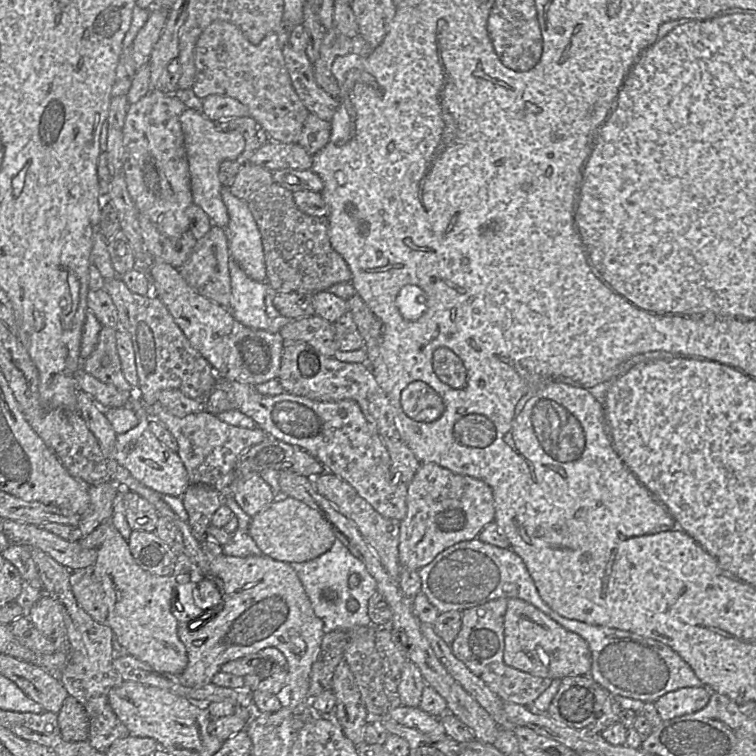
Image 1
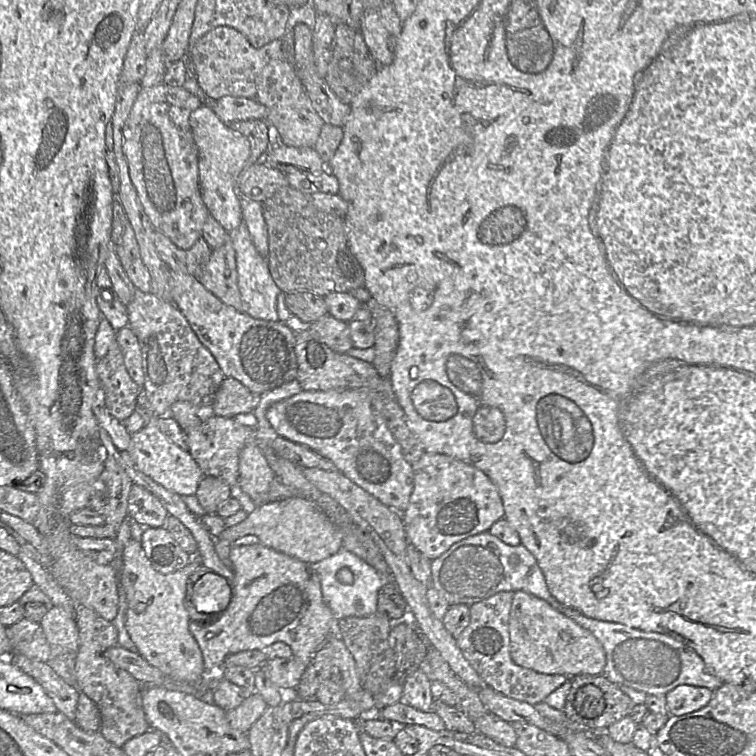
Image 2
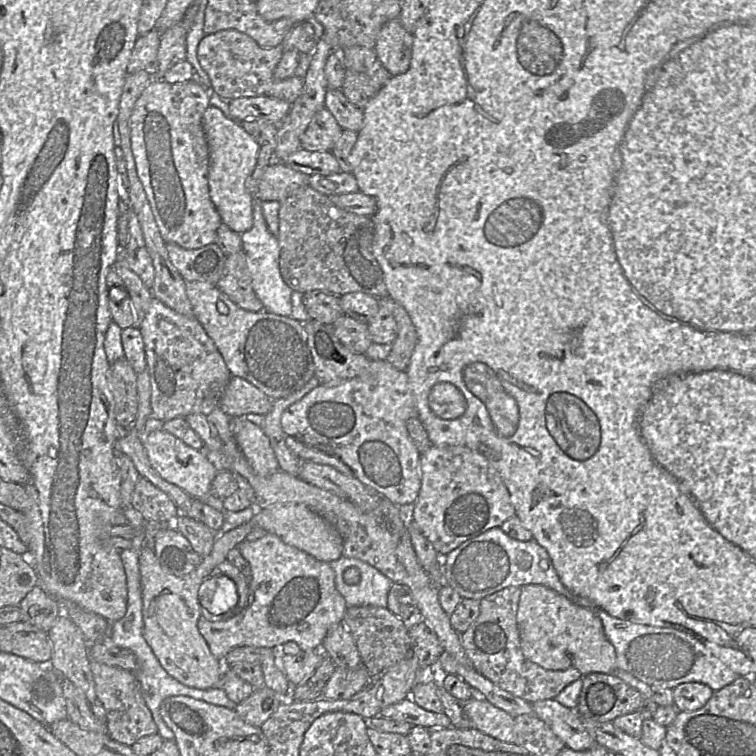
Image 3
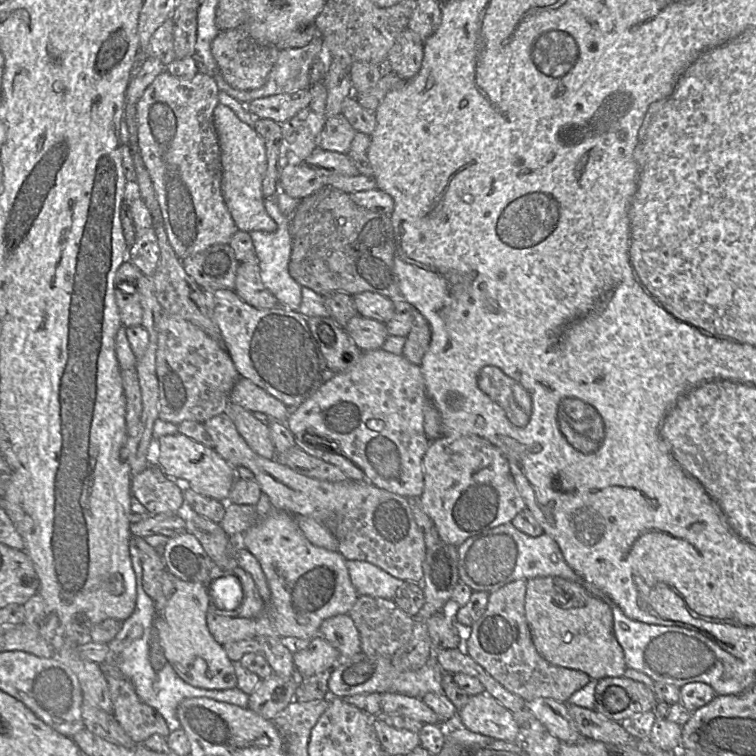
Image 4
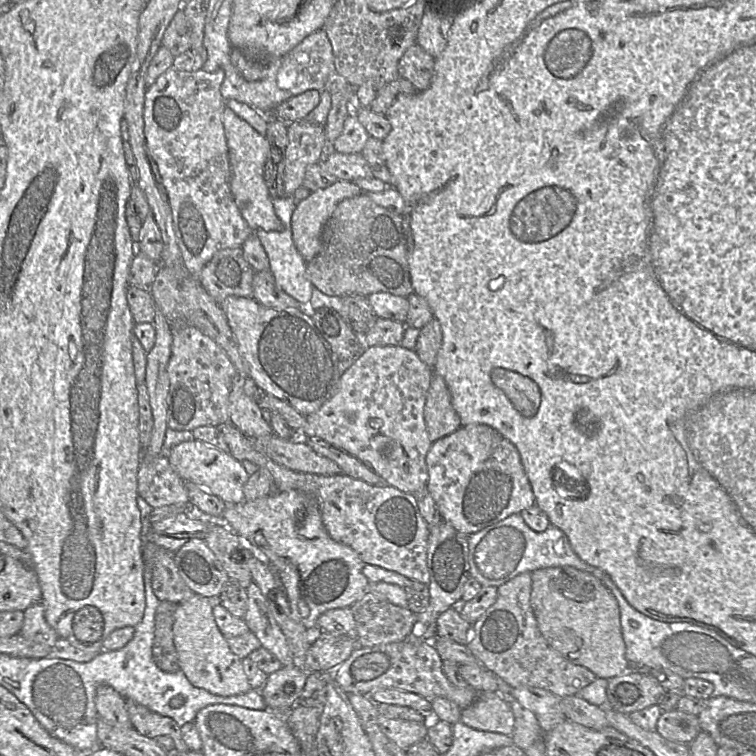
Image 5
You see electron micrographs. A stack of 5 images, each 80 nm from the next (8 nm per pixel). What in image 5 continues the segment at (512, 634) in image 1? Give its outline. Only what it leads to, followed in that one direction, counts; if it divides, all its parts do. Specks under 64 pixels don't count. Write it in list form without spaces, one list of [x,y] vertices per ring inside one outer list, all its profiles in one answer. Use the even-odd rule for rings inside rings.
[[[573,567],[542,568],[532,572],[531,576],[531,607],[541,634],[553,649],[572,663],[586,667],[597,678],[611,679],[629,671],[618,602],[599,578]]]

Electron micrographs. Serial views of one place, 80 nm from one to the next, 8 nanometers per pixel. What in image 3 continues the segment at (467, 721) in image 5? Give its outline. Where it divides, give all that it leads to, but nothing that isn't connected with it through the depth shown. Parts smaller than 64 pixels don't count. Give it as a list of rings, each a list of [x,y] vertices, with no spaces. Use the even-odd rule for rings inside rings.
[[[472,697],[463,704],[471,728],[494,739],[515,744],[514,718],[482,697]]]

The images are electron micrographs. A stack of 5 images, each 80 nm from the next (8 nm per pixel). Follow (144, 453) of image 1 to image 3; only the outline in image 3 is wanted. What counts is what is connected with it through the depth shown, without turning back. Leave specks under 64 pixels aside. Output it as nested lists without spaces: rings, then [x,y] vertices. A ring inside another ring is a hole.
[[[164,430],[151,432],[142,438],[142,443],[150,464],[164,480],[181,488],[192,498],[210,495],[210,486],[218,471],[200,450],[188,446]]]

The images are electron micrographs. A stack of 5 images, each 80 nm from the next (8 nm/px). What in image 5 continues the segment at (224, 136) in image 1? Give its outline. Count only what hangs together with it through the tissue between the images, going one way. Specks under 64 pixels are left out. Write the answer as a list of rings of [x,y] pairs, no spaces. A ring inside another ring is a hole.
[[[229,107],[223,111],[222,122],[230,161],[230,190],[242,217],[253,230],[282,230],[282,224],[273,208],[273,198],[264,181],[265,163],[269,154],[267,139]]]

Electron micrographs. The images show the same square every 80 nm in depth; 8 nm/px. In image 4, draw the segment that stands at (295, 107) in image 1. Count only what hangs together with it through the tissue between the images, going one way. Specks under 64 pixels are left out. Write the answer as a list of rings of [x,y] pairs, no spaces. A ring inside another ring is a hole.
[[[245,29],[221,31],[211,43],[211,53],[218,65],[225,82],[238,90],[255,90],[261,88],[282,49],[254,40]],[[343,115],[327,118],[318,137],[318,149],[348,154],[357,132]]]

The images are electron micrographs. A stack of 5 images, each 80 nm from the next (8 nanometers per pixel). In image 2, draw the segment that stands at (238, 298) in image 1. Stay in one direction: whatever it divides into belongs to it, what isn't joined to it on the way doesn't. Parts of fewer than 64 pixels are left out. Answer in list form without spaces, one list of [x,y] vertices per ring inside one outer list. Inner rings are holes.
[[[245,224],[230,232],[230,240],[235,249],[237,283],[243,303],[243,312],[249,316],[267,321],[277,321],[278,296],[283,293],[274,282],[268,266],[268,259],[255,248]]]

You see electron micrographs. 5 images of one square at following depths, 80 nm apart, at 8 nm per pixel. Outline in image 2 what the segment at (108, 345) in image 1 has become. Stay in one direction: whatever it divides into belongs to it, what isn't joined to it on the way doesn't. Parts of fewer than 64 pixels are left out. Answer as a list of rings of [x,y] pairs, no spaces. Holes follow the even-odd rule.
[[[116,341],[111,344],[104,357],[97,359],[95,370],[105,392],[104,407],[112,417],[120,422],[124,421],[136,409],[140,387],[130,377],[124,364],[123,354]]]

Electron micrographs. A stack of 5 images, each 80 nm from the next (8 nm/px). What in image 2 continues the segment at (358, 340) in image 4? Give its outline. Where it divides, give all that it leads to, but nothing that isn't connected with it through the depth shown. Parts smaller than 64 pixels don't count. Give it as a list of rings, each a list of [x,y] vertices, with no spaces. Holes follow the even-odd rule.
[[[326,315],[311,324],[304,324],[304,326],[311,332],[315,332],[321,341],[338,353],[347,354],[354,348],[348,322]]]

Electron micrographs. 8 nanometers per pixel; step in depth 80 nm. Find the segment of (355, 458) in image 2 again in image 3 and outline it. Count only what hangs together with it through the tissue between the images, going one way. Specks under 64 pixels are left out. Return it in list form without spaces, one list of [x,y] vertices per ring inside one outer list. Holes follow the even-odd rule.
[[[371,360],[365,372],[352,379],[316,387],[290,405],[281,416],[284,433],[297,441],[340,458],[364,485],[399,507],[413,505],[421,488],[421,453],[411,440],[406,423],[417,418],[415,397],[408,375],[385,360]]]

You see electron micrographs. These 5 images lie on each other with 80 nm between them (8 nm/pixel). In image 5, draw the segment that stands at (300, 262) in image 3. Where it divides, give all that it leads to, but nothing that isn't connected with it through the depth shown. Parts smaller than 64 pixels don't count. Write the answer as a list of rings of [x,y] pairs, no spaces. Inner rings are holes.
[[[366,193],[344,199],[324,226],[321,250],[306,263],[306,271],[313,287],[329,296],[369,296],[384,292],[407,298],[414,294],[402,216],[377,205]]]

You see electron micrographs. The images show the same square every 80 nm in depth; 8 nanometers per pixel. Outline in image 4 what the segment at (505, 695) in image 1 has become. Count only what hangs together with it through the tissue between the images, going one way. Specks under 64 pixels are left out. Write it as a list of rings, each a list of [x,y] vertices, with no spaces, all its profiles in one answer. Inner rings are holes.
[[[526,579],[511,582],[489,595],[483,615],[472,625],[464,650],[506,690],[525,701],[552,698],[566,703],[570,696],[587,685],[591,678],[575,669],[555,666],[536,650],[525,616]]]

